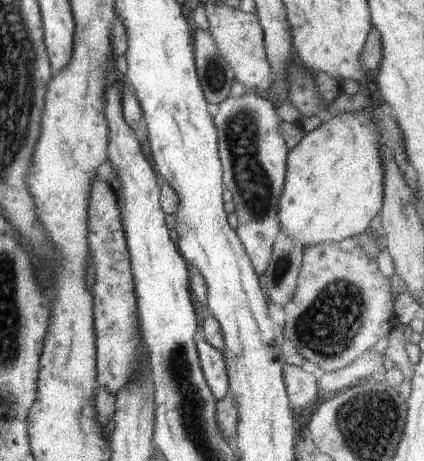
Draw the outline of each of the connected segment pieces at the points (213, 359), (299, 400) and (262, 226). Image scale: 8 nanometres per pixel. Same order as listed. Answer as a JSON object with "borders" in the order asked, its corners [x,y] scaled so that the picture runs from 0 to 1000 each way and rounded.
{"borders":[[[[467,707],[467,725],[462,725],[462,753],[469,774],[469,790],[481,811],[481,822],[514,872],[540,855],[538,803],[528,772],[519,761],[502,755],[486,733],[481,733],[481,716],[476,707]]],[[[679,792],[667,796],[672,846],[693,885],[722,885],[741,872],[750,850],[748,822],[708,794]]],[[[580,197],[561,213],[533,213],[514,226],[505,256],[514,291],[514,323],[526,367],[526,403],[547,421],[561,490],[554,499],[590,560],[604,594],[623,594],[634,573],[651,512],[665,501],[656,477],[656,447],[675,395],[677,336],[682,325],[660,295],[663,258],[651,247],[644,226],[618,213],[616,204]]]]}

